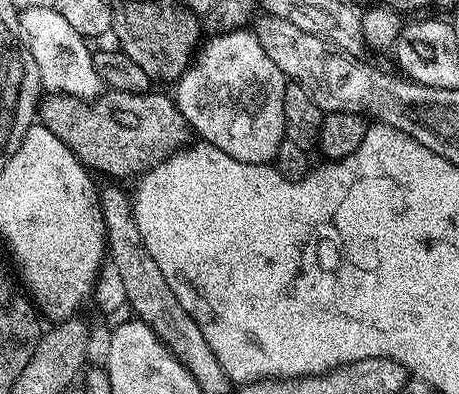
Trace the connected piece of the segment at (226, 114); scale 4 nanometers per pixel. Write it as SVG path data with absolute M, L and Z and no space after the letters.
M247 28L225 30L212 33L212 38L200 45L192 63L173 86L173 97L181 116L191 125L192 131L199 134L208 146L215 146L221 152L249 164L271 164L275 153L285 140L285 104L283 93L288 79L283 77L281 68L269 60L261 40Z

